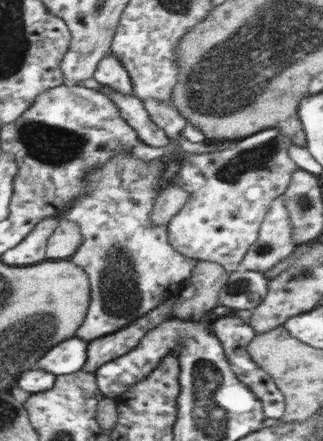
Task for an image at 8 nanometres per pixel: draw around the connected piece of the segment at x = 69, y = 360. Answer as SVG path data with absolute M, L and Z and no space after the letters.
M78 335L75 339L67 339L65 343L57 345L57 349L49 353L49 357L43 357L39 367L58 376L81 371L88 362L89 346L90 342Z

